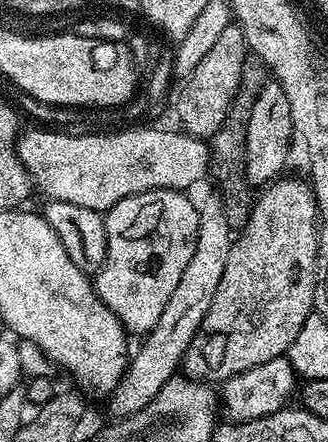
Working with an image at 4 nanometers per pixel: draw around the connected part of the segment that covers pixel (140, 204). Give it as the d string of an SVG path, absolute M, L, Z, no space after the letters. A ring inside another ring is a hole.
M151 189L107 210L108 254L103 267L95 270L94 292L127 332L146 335L156 326L194 255L200 211L188 196L179 189Z

